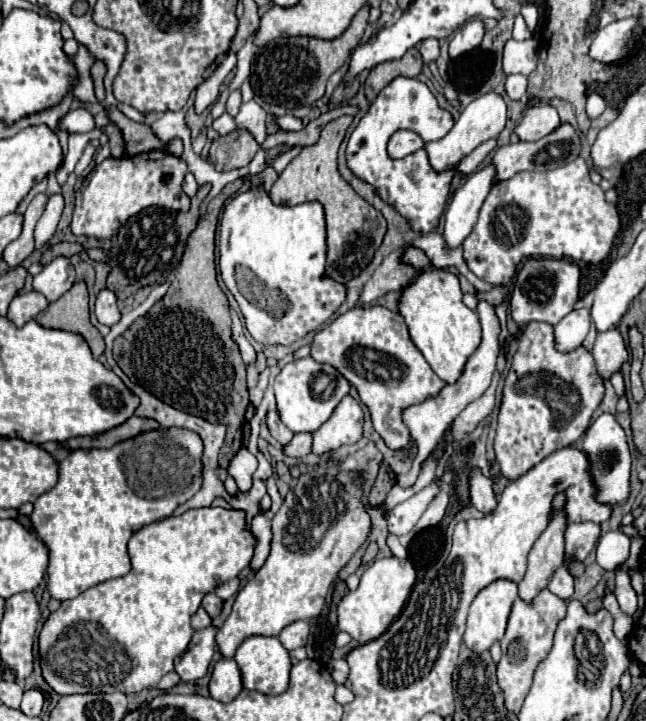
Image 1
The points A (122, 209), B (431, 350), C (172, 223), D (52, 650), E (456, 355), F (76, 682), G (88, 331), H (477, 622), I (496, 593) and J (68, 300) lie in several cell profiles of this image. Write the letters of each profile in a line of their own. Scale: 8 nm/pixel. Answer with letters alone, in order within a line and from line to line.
A
B E
C
D F
G J
H I

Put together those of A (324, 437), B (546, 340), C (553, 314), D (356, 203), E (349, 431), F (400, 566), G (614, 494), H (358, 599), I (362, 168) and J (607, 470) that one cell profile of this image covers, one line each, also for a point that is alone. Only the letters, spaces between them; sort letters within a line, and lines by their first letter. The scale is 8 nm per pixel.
A E
B
C
D
F H
G J
I

